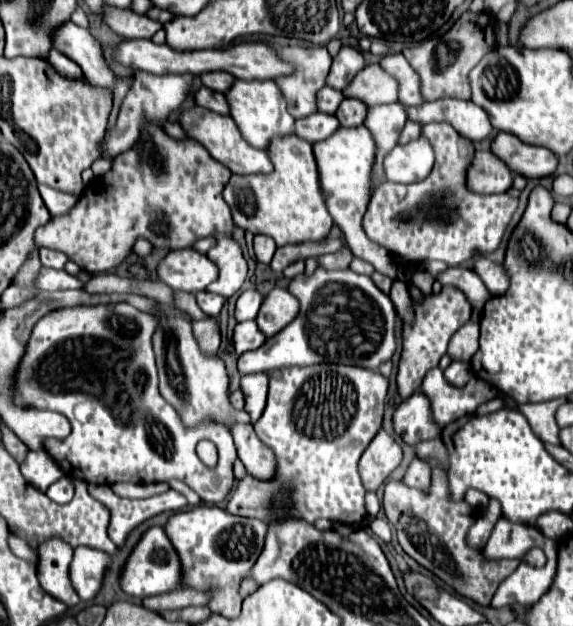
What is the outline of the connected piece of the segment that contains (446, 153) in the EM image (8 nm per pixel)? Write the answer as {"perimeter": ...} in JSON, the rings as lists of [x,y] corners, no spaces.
{"perimeter":[[[428,123],[422,133],[434,145],[436,163],[432,173],[410,185],[382,183],[376,187],[368,211],[362,219],[370,241],[386,247],[404,265],[418,265],[426,259],[440,259],[448,267],[470,261],[476,253],[494,253],[506,227],[518,209],[518,199],[502,195],[480,195],[466,187],[466,171],[474,159],[474,145],[448,123]]]}

